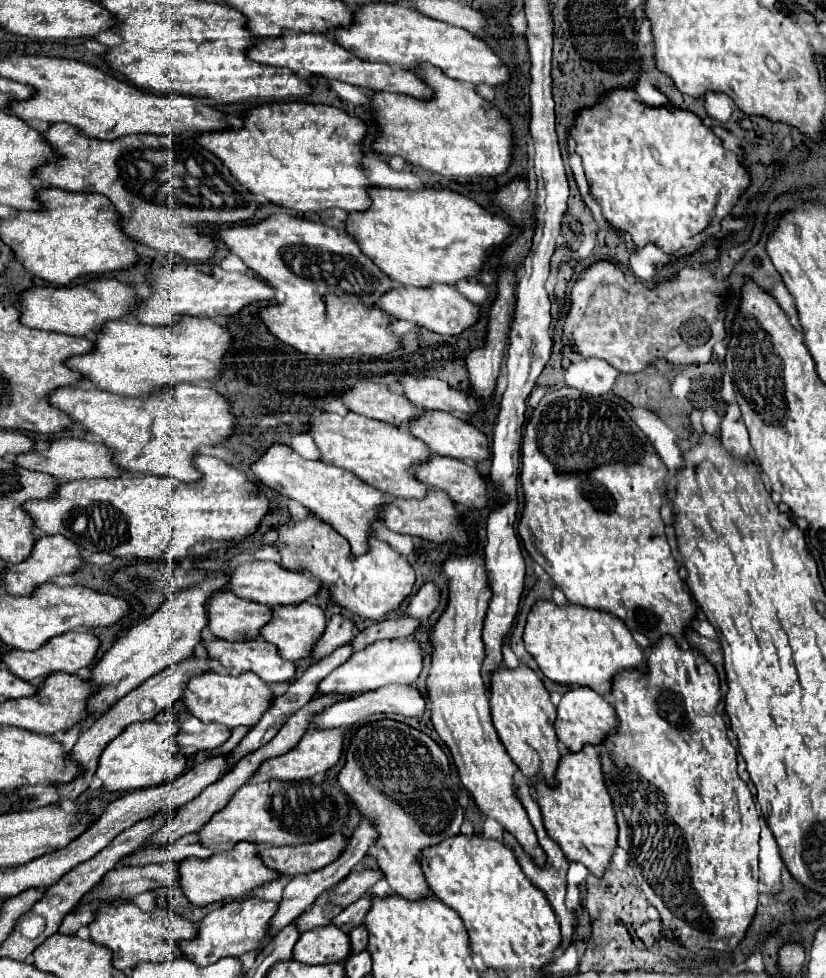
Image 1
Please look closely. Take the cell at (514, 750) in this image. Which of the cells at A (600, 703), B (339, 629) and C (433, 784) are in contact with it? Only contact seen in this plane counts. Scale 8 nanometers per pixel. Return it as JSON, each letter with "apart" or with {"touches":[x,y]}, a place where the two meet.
{"A":{"touches":[554,727]},"B":"apart","C":"apart"}

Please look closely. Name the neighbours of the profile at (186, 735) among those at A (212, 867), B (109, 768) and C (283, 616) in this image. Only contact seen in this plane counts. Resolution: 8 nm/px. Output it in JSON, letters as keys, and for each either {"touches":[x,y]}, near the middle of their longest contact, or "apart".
{"A":"apart","B":{"touches":[178,745]},"C":"apart"}

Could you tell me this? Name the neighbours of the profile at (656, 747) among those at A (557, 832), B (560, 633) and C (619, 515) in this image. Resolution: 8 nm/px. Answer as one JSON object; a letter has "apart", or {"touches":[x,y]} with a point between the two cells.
{"A":{"touches":[609,795]},"B":{"touches":[629,669]},"C":{"touches":[666,635]}}

